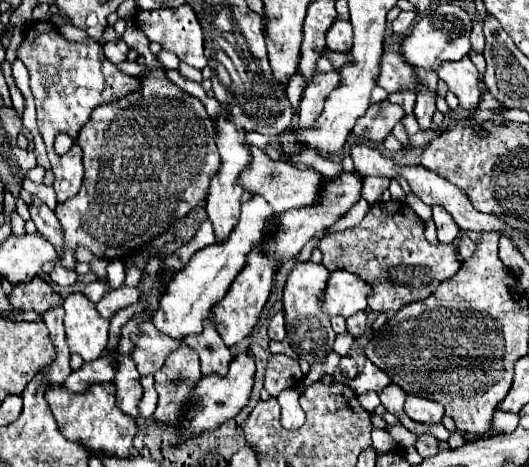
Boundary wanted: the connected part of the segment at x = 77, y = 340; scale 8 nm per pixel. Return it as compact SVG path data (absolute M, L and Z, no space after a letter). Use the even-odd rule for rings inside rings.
M78 291L70 293L62 307L66 311L64 327L70 353L78 353L84 361L102 357L108 345L110 321L96 311L96 303Z

